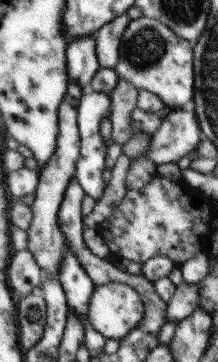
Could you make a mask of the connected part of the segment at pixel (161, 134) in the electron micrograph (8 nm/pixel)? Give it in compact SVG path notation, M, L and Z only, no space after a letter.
M191 106L170 110L161 126L149 138L144 154L154 166L180 160L194 151L201 140L201 132Z

